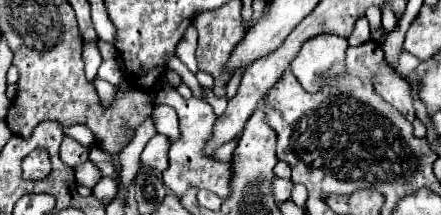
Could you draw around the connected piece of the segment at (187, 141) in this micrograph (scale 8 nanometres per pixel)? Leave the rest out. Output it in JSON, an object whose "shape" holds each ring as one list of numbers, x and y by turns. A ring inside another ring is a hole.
{"shape":[[164,78,158,80,158,84,154,84,152,94,154,94,154,100,160,100,162,104,172,106,180,118,180,138,176,142,172,142,172,146,170,146,170,166,164,172,164,184,176,196,182,196,188,188,206,188,206,190,218,194,220,198,226,198,228,184,230,184,230,164,216,162,214,158,202,154,202,148,206,146,206,140,212,136,212,128,216,122,216,114,214,114,212,106,208,102,204,102,202,98,184,100,176,92,176,88,172,88,168,84,168,80,164,80],[184,124,186,124,186,134,184,134]]}

